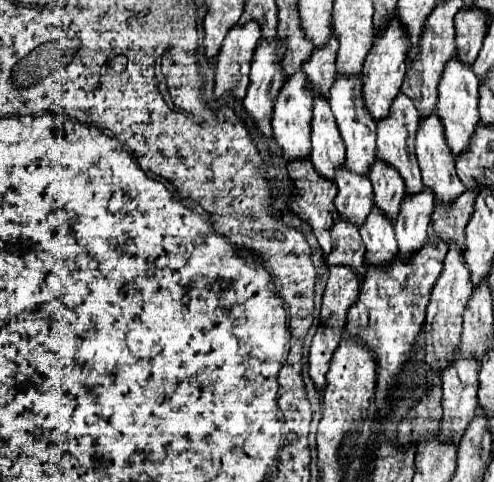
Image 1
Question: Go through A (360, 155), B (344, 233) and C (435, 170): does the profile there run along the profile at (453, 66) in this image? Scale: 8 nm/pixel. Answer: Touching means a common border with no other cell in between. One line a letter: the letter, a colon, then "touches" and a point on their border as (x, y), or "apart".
A: apart
B: apart
C: touches (444, 134)

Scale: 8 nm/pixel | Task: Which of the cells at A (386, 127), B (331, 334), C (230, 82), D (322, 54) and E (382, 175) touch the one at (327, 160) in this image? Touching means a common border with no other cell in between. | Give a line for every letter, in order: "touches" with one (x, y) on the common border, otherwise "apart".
A: apart
B: apart
C: apart
D: touches (322, 94)
E: apart

